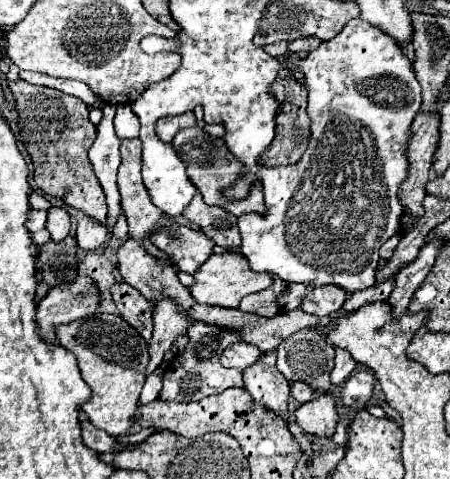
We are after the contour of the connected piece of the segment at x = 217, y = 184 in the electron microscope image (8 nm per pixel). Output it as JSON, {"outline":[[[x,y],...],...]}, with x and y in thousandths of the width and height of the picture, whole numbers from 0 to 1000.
{"outline":[[[427,265],[427,269],[413,269],[413,273],[400,273],[387,294],[382,294],[387,311],[396,315],[396,328],[409,336],[413,344],[413,361],[422,370],[422,378],[440,390],[440,399],[449,403],[453,420],[462,428],[484,428],[484,432],[498,432],[502,441],[511,441],[516,449],[533,453],[542,445],[573,445],[573,449],[591,449],[591,428],[587,428],[587,411],[582,411],[582,382],[569,374],[560,386],[556,386],[556,403],[542,411],[542,415],[507,415],[498,407],[498,399],[507,390],[516,390],[533,370],[538,370],[538,357],[542,357],[542,340],[533,332],[524,332],[511,311],[502,307],[502,299],[489,290],[489,286],[471,286],[462,282],[453,269],[444,265]]]}

